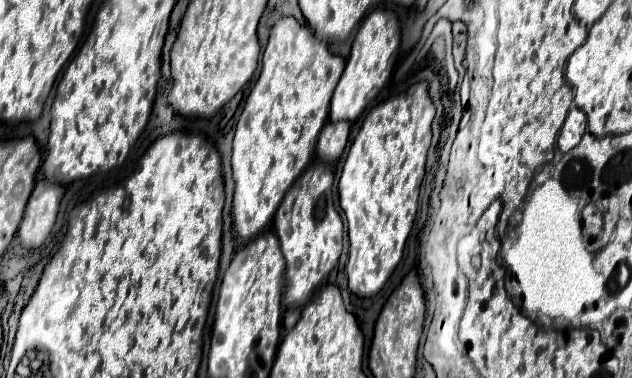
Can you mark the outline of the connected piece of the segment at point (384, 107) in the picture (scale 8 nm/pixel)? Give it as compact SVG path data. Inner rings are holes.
M417 82L407 92L393 96L371 108L363 120L359 134L351 144L339 180L339 204L347 216L349 232L349 260L345 272L349 280L349 290L357 296L375 296L403 256L403 246L417 214L419 186L425 174L425 160L432 140L433 116L435 106L429 96L429 84Z

